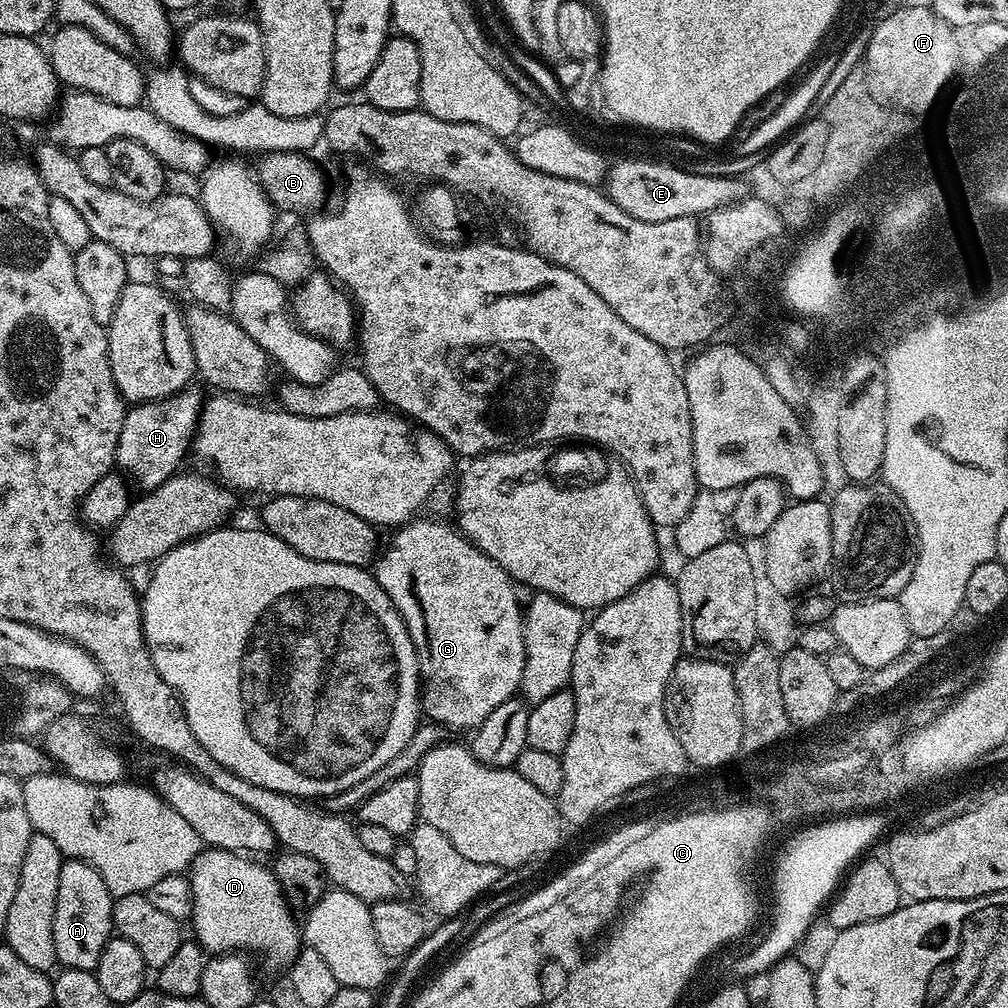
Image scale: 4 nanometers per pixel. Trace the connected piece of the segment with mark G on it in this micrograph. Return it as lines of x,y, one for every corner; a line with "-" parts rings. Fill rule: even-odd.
413,518
407,524
397,527
393,531
396,533
392,536
392,545
385,552
383,549
375,561
374,575
377,582
382,586
382,590
386,590
390,602
394,602
394,606
404,620
406,630
414,642
414,650
420,667
420,707
423,715
431,723
443,726
448,730
449,728
475,730
488,717
490,710
494,710
494,706
502,706
502,702
513,699
521,691
524,666
524,616
522,615
522,604
516,601
515,590
517,591
517,589
506,574
506,570
502,570
502,566
498,566
498,562
494,562
482,550
474,547
472,542
465,538
463,532
457,530
451,523
448,525
443,524
440,520
420,519

